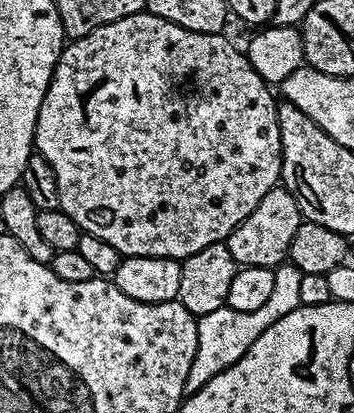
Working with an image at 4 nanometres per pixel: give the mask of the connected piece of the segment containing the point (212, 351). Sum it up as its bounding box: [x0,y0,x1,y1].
[186,263,302,394]

